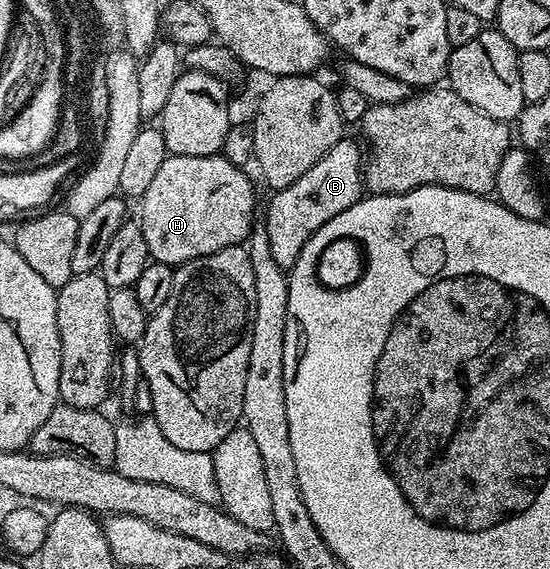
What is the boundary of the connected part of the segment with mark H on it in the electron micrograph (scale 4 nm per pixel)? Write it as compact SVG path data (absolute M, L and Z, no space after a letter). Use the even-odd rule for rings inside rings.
M221 153L203 157L170 155L165 159L163 165L159 165L159 173L155 173L155 178L151 180L147 193L139 200L139 222L143 229L143 241L147 241L150 260L180 265L192 259L207 257L219 249L244 244L255 226L253 183L245 174L246 168L237 167Z

